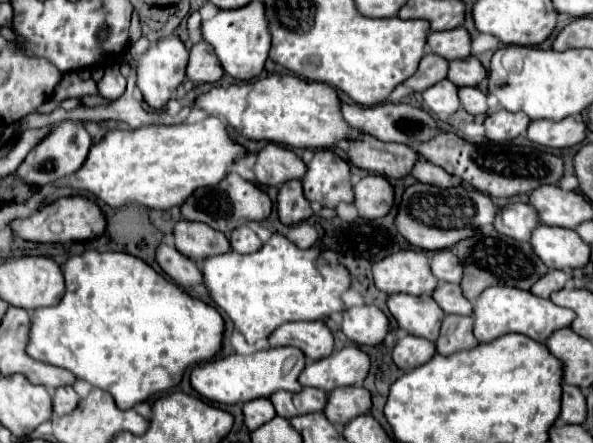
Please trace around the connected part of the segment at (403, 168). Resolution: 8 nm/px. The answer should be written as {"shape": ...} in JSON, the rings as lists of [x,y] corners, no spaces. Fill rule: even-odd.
{"shape":[[[368,134],[352,138],[348,142],[346,154],[354,166],[388,178],[402,178],[410,174],[412,166],[418,160],[418,154],[410,146],[382,142]]]}

